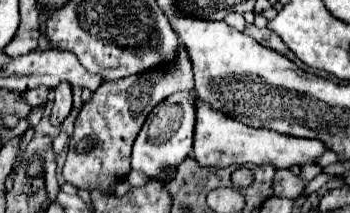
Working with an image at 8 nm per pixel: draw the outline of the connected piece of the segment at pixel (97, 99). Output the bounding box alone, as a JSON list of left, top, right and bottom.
[63,47,193,195]

